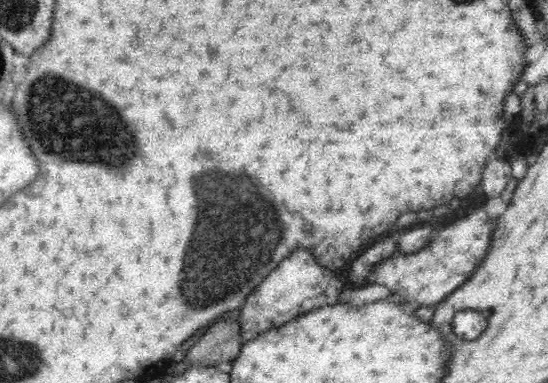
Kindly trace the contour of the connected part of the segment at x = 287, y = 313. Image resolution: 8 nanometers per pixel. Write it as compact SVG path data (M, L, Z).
M295 251L243 301L239 309L239 317L235 321L239 324L237 330L241 335L247 331L261 333L261 331L267 331L269 327L279 327L285 321L299 317L301 313L310 309L335 305L343 292L343 287L343 282L335 277L335 272L322 267L311 253Z

